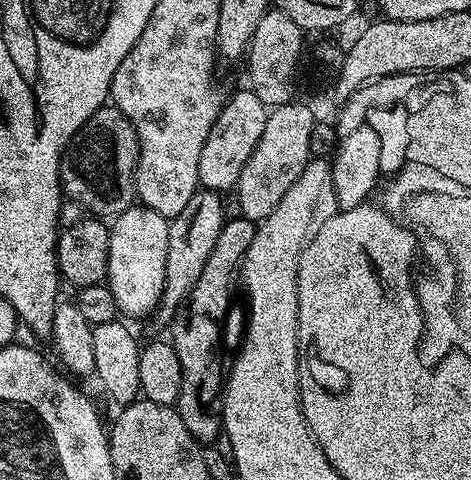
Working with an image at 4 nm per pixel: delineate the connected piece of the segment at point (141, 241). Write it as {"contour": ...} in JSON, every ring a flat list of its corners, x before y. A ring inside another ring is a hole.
{"contour":[[139,204,113,219,109,227,110,256,106,285,121,315,140,318,155,311,166,276,166,248,169,244,169,219]]}

